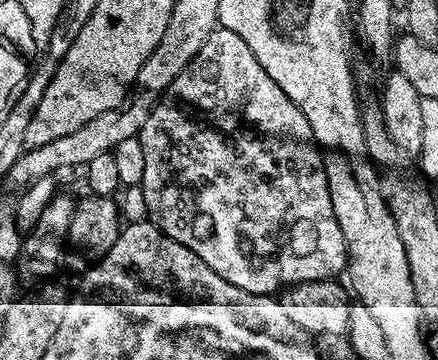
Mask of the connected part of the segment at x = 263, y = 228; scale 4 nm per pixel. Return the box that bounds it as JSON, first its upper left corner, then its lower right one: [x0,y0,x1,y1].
[136,27,347,295]

